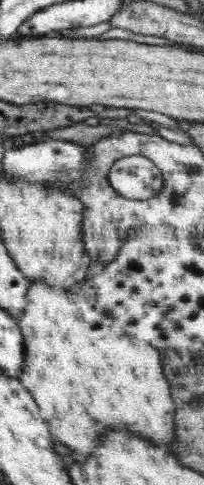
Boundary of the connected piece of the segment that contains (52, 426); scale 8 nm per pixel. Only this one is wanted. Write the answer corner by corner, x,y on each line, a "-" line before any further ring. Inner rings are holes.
42,278
29,279
26,296
27,305
23,307
23,313
16,315
20,331
23,334
23,369
20,370
19,379
21,380
23,387
26,387
29,390
29,393
31,393
33,399
36,401
40,411
40,416
45,420
45,422
47,422
49,431
56,437
56,439
58,439
58,441
63,441
63,445
67,445
67,449
71,449
71,453
75,453
75,461
83,461
83,457
87,457
87,453
91,453
91,445
95,445
95,439
87,439
87,437
97,437
97,435
99,435
99,429
95,429
95,425
107,425
107,429
131,429
131,433
143,433
143,437
147,437
149,441
155,441
155,445
171,445
171,437
175,437
175,404
173,403
173,398
170,392
171,387
163,373
161,352
164,353
167,350
175,349
163,349
163,351
159,351
159,349
155,349
155,345
149,345
149,343
145,343
145,341
143,341
143,339
139,339
139,337
133,337
118,330
118,324
114,317
110,317
109,310
107,310
102,304
99,304
97,293
94,293
93,281
81,281
79,285
73,286
72,289
62,289
61,287
50,285
47,281
42,281

